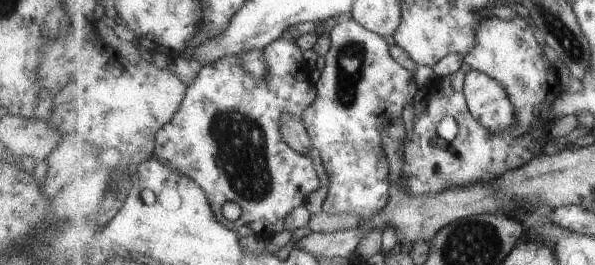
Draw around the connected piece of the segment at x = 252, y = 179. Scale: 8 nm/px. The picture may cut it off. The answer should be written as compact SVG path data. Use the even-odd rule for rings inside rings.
M281 36L278 40L275 40L272 44L268 44L266 48L263 48L262 52L264 52L264 58L266 58L266 64L268 64L268 74L261 79L258 77L254 78L250 73L247 73L241 58L234 55L220 59L218 62L198 67L198 76L187 88L187 93L182 101L181 108L178 109L173 120L167 122L158 131L155 154L163 162L163 165L175 168L182 174L186 174L190 178L193 178L206 191L206 194L209 195L210 206L213 206L213 211L216 213L218 220L224 224L224 226L236 231L240 226L247 225L252 228L254 232L258 232L258 234L262 234L262 232L266 232L266 230L268 230L268 234L274 234L275 232L284 230L284 220L286 220L287 214L290 214L294 208L300 206L300 204L304 204L304 202L306 202L306 198L308 198L314 190L318 190L318 172L316 172L316 168L314 168L314 160L312 160L312 158L310 158L306 153L294 150L285 141L285 138L281 133L281 118L284 116L294 115L295 117L300 117L303 120L305 110L317 100L317 88L315 84L320 75L313 62L308 64L307 61L303 59L303 50L298 46L297 41L294 39ZM226 202L236 202L241 207L242 214L240 218L235 221L230 221L224 218L224 214L222 214L222 206L224 206Z

